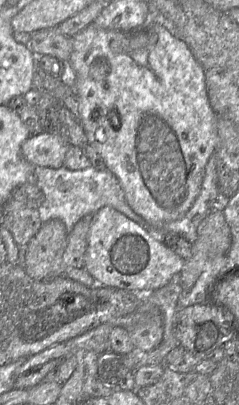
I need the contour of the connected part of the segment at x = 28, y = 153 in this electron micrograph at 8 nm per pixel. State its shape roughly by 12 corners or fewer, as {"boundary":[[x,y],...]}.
{"boundary":[[58,134],[29,136],[24,158],[35,167],[64,166],[69,143]]}

